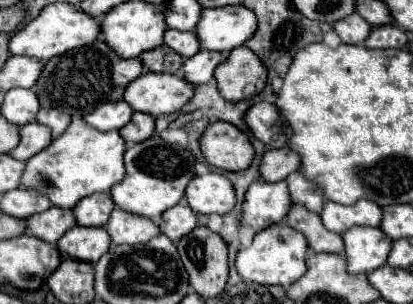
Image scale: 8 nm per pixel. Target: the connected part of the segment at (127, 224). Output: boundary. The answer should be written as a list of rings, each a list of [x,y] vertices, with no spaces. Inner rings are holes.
[[[114,208],[104,230],[110,234],[112,244],[140,244],[160,234],[158,226],[144,216],[128,214],[120,208]]]

